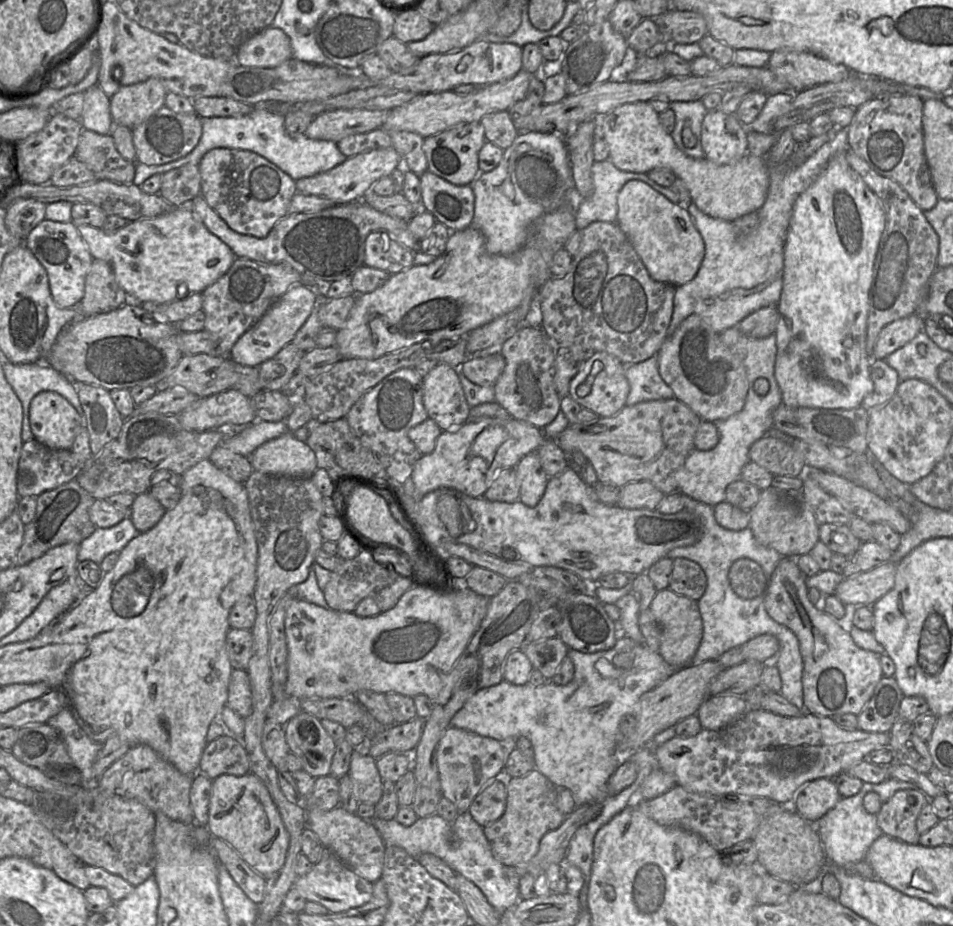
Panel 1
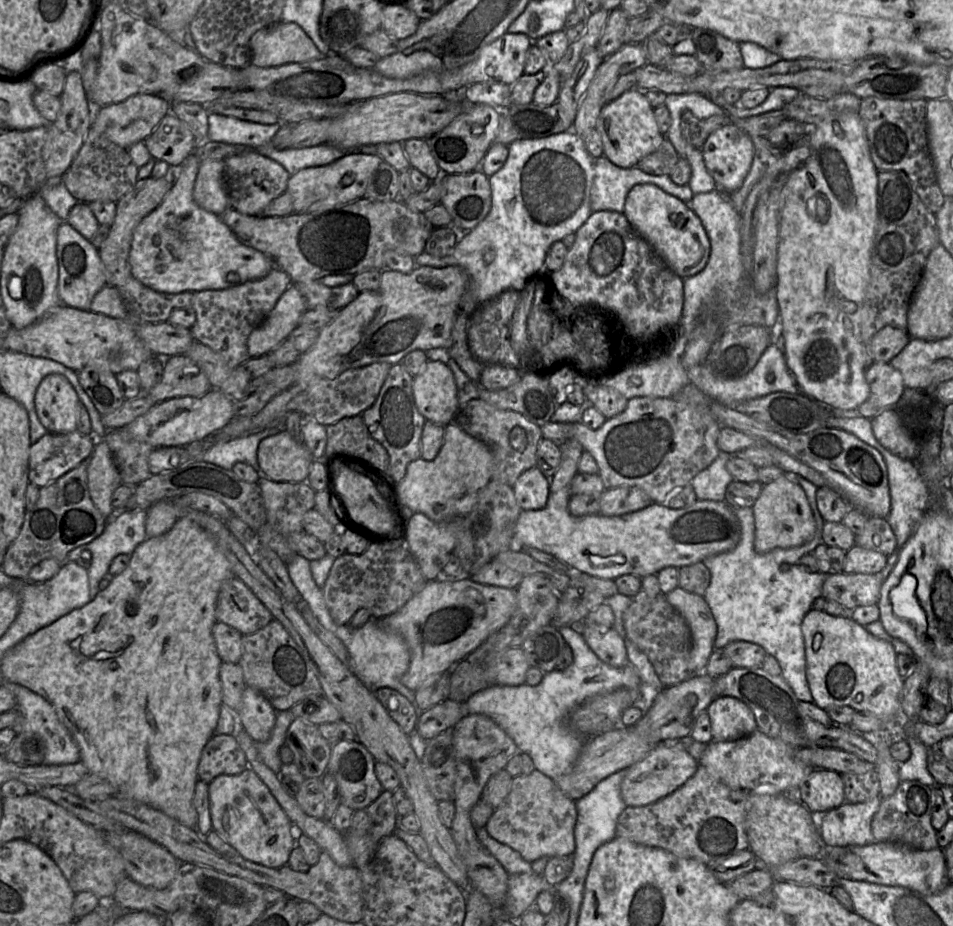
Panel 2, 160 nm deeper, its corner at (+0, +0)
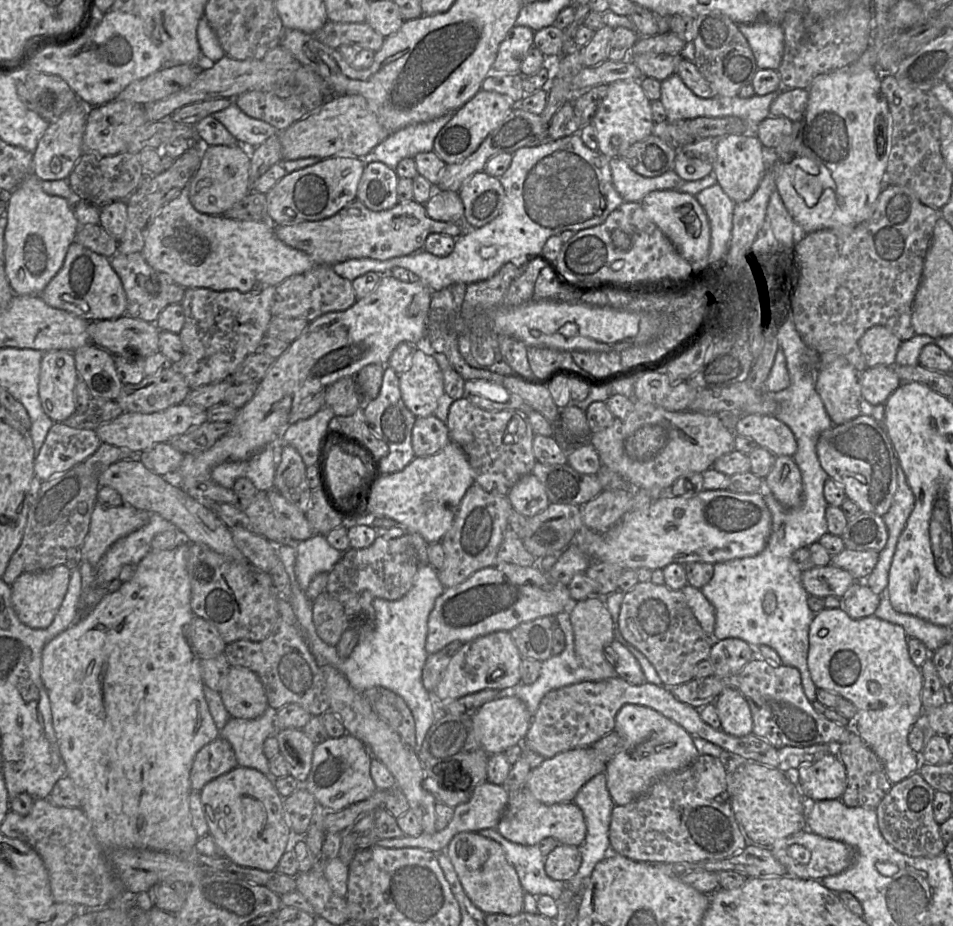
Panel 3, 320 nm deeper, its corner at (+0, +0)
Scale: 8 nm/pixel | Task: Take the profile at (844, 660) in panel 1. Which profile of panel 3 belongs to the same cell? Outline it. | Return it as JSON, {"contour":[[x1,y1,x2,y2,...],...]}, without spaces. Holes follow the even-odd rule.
{"contour":[[823,608,815,614,809,628,808,668,813,682,817,688,836,693,855,705,857,716,852,728,882,761,893,785,919,770,917,753,909,746,908,734,918,721,923,720,923,676,910,658,908,639,900,625,874,615,853,619,842,608]]}

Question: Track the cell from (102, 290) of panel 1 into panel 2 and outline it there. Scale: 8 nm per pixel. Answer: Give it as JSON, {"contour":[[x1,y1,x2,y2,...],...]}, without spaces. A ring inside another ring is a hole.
{"contour":[[170,165,168,172,162,178,153,178,149,176,144,179,138,179,135,185,115,202,117,206,116,215,110,227,109,235,98,248,98,253,105,269,107,285,120,287,130,276,132,276,129,263,129,252,131,249,133,232,142,219,163,201,167,193,173,187,177,176,179,175,180,168,181,165]]}

